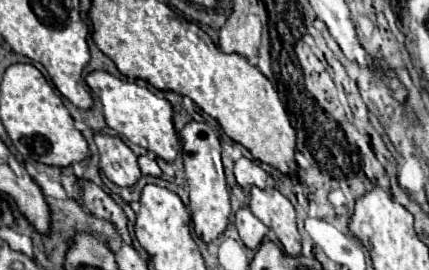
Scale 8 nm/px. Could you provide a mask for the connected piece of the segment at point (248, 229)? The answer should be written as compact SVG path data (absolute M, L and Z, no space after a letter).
M248 207L238 209L234 223L236 223L236 229L238 229L242 243L248 249L256 249L268 233L268 227L258 217L254 217L254 213Z

